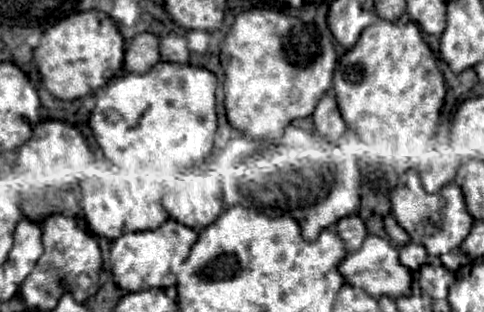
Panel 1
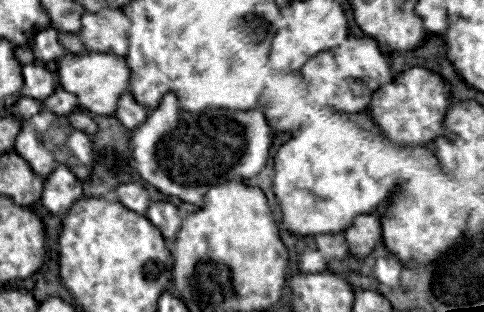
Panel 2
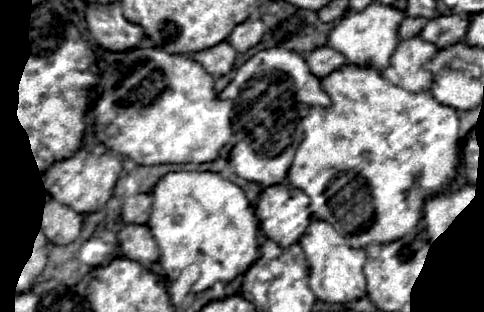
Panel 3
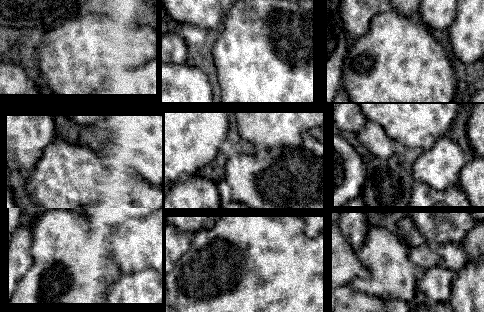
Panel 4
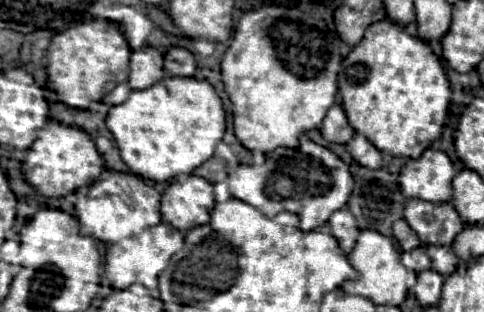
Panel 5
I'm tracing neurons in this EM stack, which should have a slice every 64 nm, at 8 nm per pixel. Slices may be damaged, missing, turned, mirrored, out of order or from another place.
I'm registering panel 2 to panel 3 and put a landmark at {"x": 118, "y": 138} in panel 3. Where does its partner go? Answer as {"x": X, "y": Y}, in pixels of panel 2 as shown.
{"x": 272, "y": 283}

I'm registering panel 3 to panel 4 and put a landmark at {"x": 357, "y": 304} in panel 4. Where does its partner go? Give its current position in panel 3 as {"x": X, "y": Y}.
{"x": 402, "y": 66}

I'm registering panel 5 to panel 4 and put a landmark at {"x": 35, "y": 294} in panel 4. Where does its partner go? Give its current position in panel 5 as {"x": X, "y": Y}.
{"x": 28, "y": 296}

